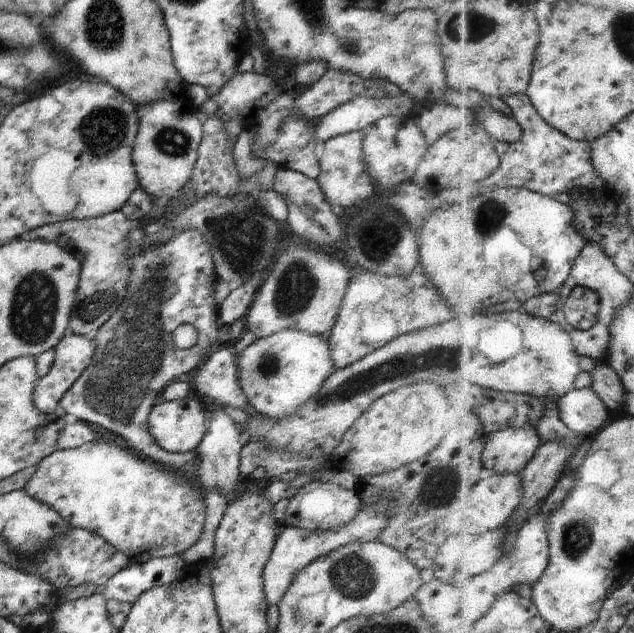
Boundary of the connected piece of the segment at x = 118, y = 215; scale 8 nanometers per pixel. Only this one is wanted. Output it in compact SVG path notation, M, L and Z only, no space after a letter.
M115 211L92 219L71 219L34 228L23 235L31 241L47 241L65 249L79 251L85 255L80 270L78 296L70 315L69 332L91 336L98 328L109 320L125 298L130 277L129 259L126 248L134 234L136 221L129 220L123 211Z

